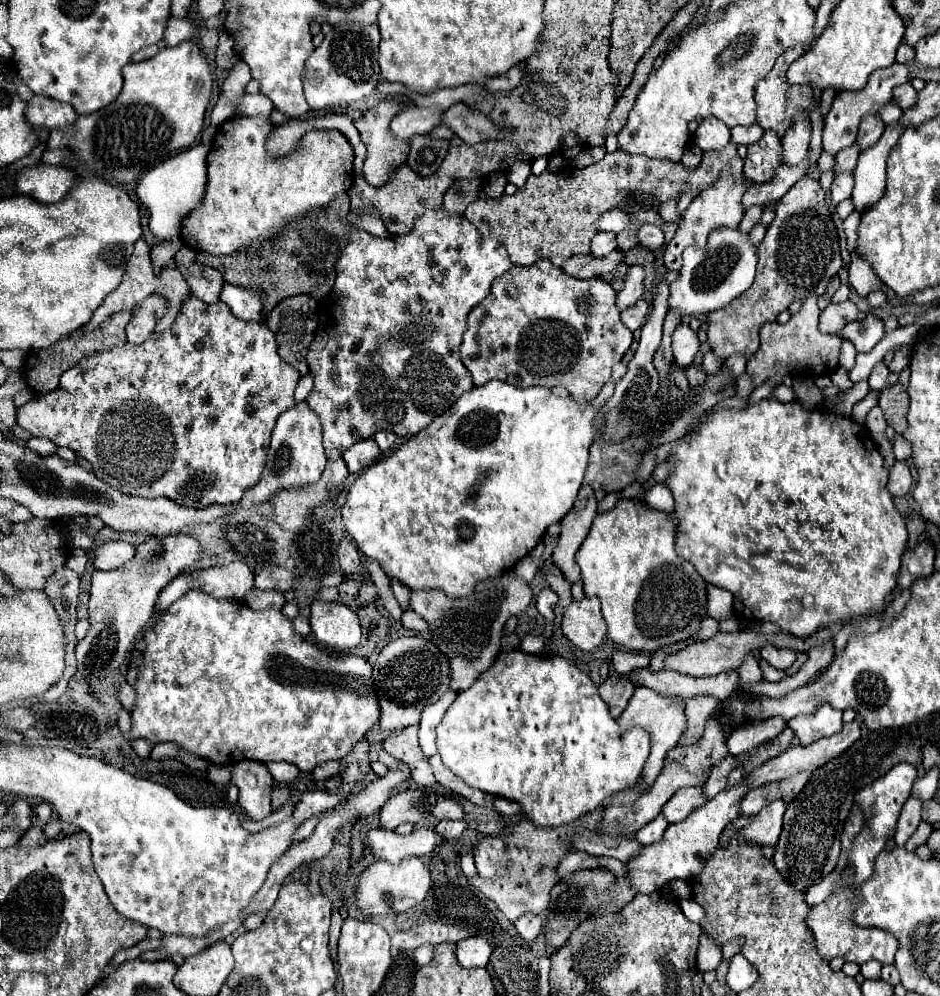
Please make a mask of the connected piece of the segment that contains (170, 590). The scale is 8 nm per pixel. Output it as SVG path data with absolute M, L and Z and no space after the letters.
M233 561L221 567L207 567L191 573L181 573L165 587L165 591L161 591L157 599L157 609L165 611L171 603L181 599L189 589L199 589L199 587L213 597L241 601L243 595L253 589L253 575L255 573L241 561Z

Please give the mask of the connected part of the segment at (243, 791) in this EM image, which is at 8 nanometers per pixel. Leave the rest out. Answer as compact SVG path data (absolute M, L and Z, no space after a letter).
M241 761L233 765L231 785L239 789L239 805L253 821L261 821L271 813L273 777L263 763Z

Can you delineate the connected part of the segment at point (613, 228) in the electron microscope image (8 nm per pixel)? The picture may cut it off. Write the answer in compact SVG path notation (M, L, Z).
M611 209L605 215L601 215L601 219L597 221L597 231L611 231L611 233L619 233L629 225L629 217L627 213L623 213L621 209Z

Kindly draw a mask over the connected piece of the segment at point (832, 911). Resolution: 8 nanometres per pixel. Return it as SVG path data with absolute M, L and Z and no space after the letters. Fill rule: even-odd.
M841 889L841 891L833 891L829 895L827 901L823 901L821 905L813 905L809 915L807 915L807 925L811 927L811 933L815 937L815 947L819 951L819 955L831 963L835 957L841 957L845 963L857 963L863 965L871 959L883 963L883 965L891 965L897 953L897 937L881 931L881 929L873 929L873 927L859 927L853 923L853 909L855 909L857 897L851 889Z

